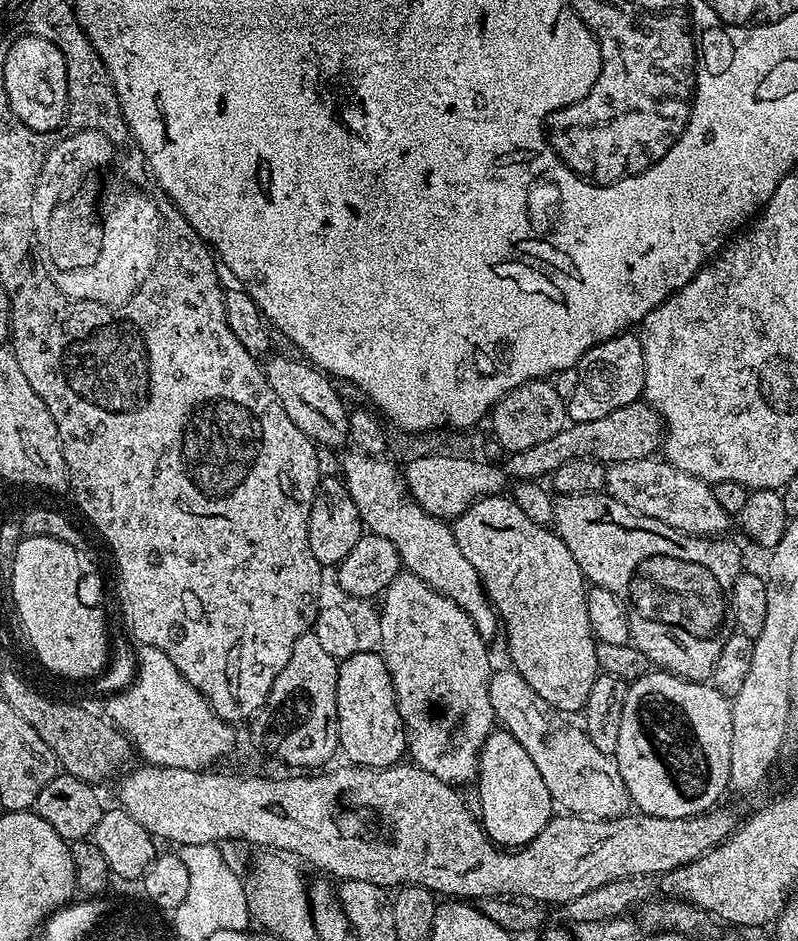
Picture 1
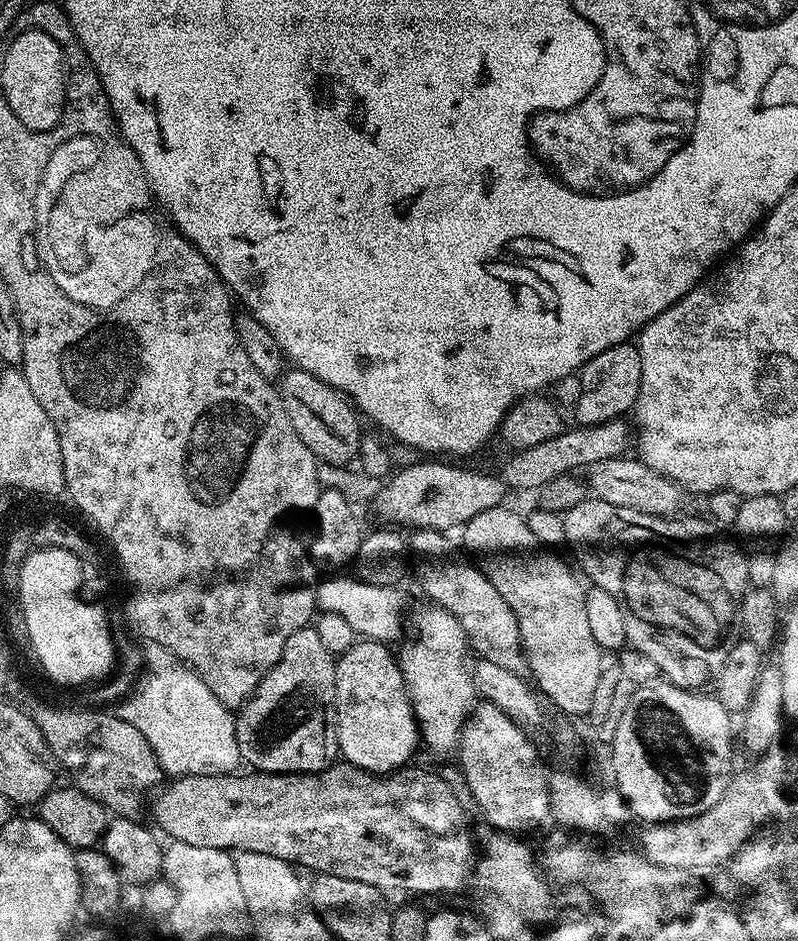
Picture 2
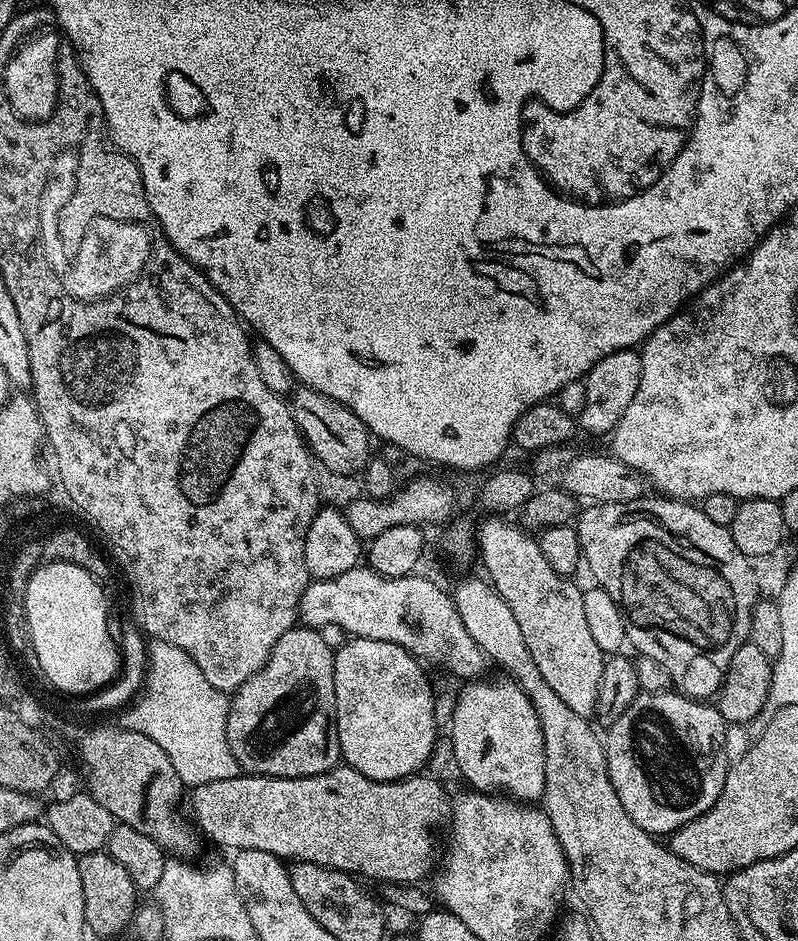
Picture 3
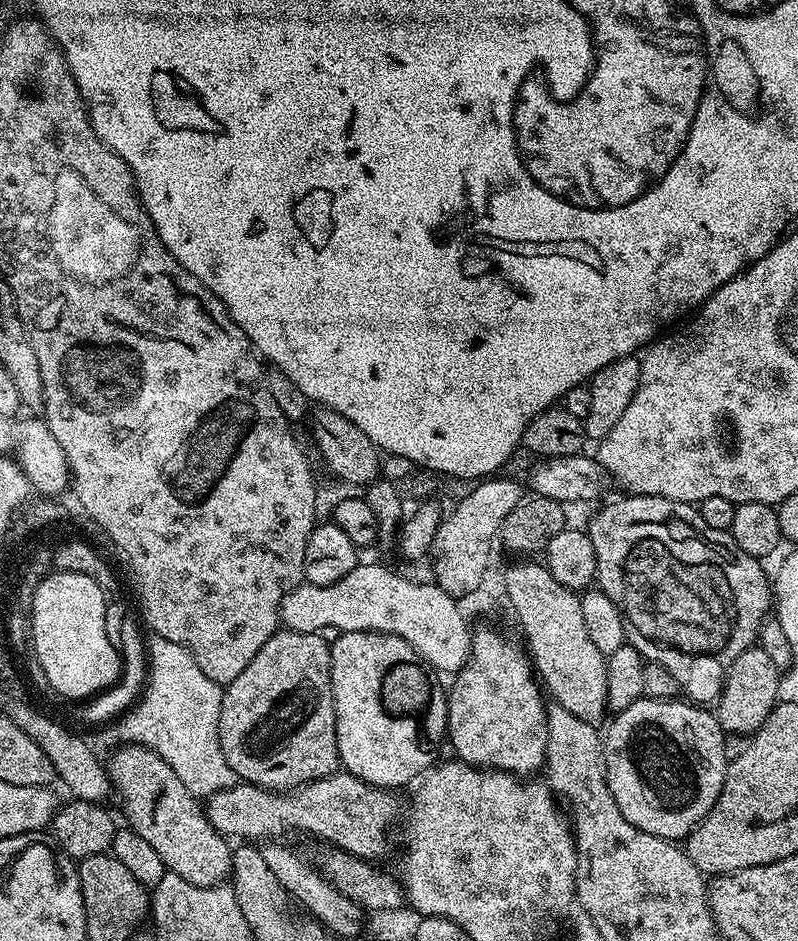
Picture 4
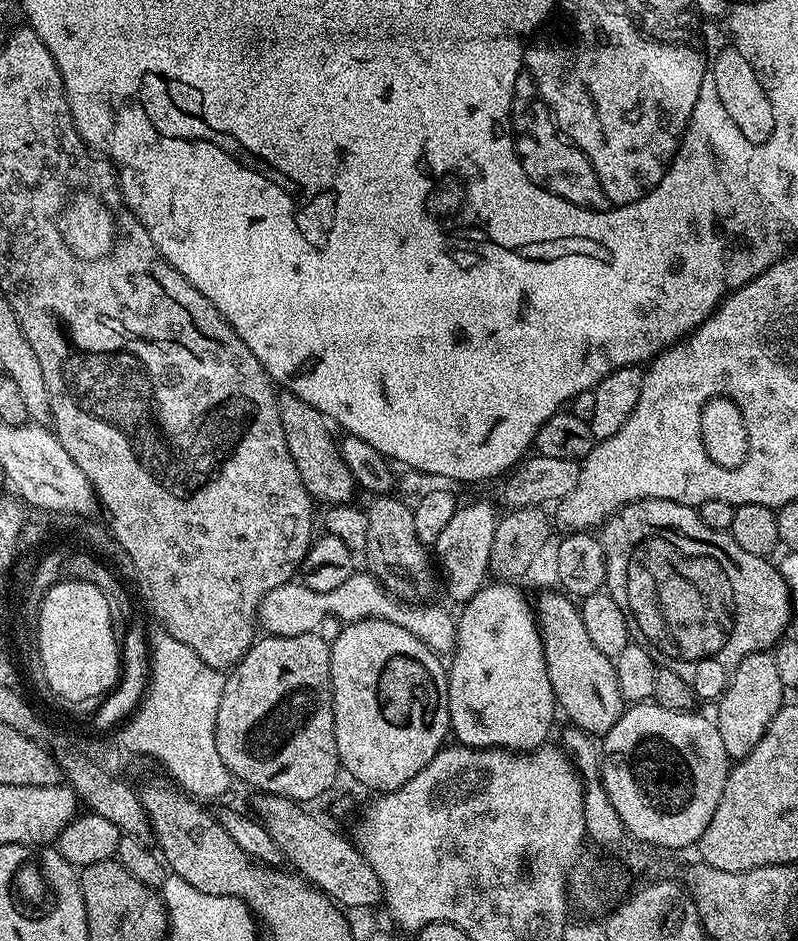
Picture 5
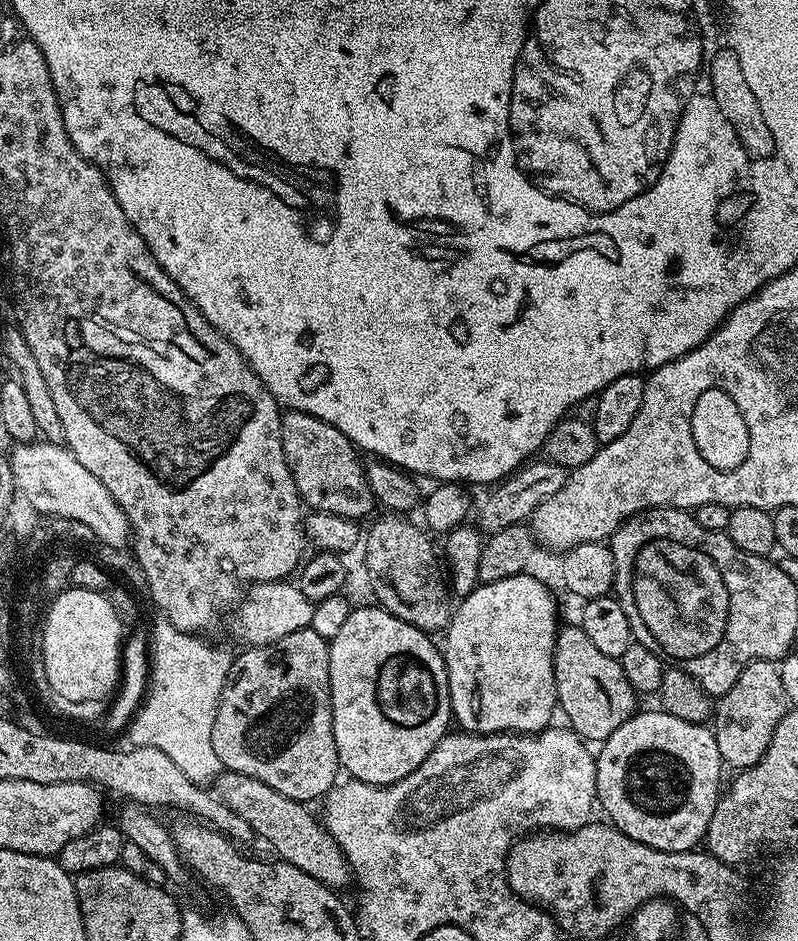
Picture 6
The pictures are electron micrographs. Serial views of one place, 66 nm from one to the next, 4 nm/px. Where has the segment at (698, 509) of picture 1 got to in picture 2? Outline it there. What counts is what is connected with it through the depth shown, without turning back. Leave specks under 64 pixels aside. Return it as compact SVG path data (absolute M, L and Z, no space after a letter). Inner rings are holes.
M631 456L604 459L594 463L586 472L586 484L589 491L604 502L614 506L636 508L640 512L655 516L676 516L682 508L683 488L665 475L658 474L652 467L646 466L638 458Z

